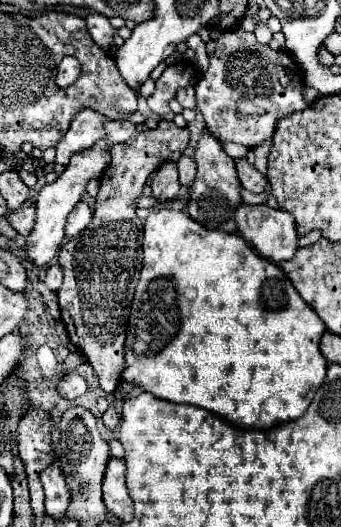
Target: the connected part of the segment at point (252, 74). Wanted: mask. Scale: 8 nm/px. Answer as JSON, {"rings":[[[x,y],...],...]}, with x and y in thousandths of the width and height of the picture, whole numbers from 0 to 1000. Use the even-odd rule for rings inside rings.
{"rings":[[[713,55],[672,59],[636,74],[630,101],[613,112],[613,131],[578,157],[578,207],[595,214],[607,245],[630,252],[648,271],[683,268],[730,283],[795,264],[806,237],[824,222],[889,211],[906,195],[889,184],[889,139],[836,97],[801,97],[748,74],[742,63]],[[701,188],[736,188],[771,214],[701,222]]]}

